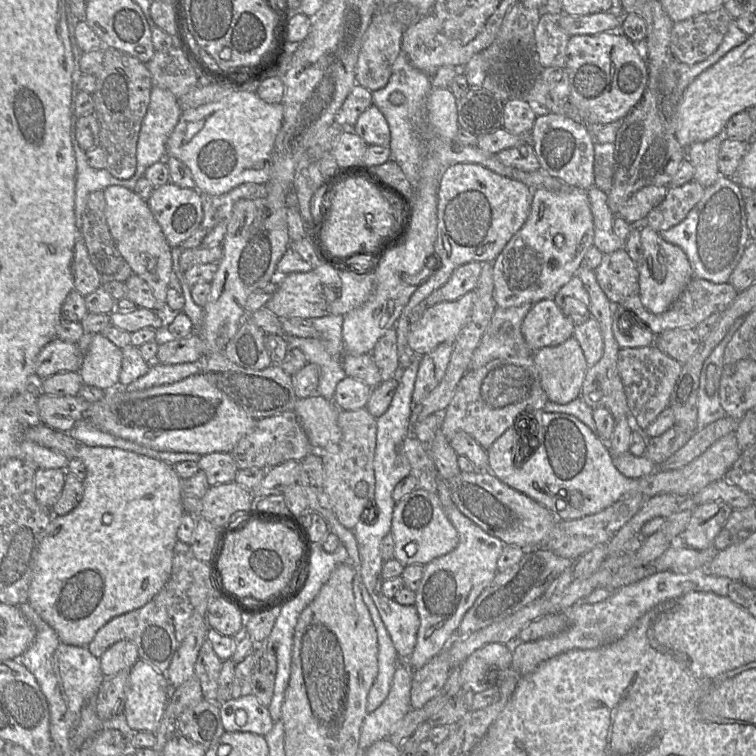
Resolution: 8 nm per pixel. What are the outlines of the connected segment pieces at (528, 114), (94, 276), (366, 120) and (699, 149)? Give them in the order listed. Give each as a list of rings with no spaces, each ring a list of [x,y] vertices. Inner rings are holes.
[[[514,97],[504,104],[502,127],[514,135],[532,131],[536,113],[523,97]]]
[[[83,236],[77,239],[74,246],[72,271],[74,288],[84,297],[101,287],[101,276],[91,263]]]
[[[373,104],[360,114],[355,125],[348,129],[353,130],[368,146],[389,147],[391,137],[388,122]]]
[[[724,134],[703,142],[695,142],[686,149],[686,159],[694,169],[693,180],[704,188],[709,187],[720,175],[718,154]]]

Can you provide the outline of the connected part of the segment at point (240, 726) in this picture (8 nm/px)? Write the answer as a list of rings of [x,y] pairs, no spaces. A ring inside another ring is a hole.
[[[254,694],[229,698],[219,704],[221,722],[227,732],[252,732],[266,735],[274,721],[269,710]]]

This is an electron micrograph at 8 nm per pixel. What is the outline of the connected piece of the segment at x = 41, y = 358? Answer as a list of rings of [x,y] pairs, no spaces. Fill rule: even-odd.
[[[55,338],[39,352],[35,363],[35,377],[40,381],[59,372],[79,372],[85,353],[77,343]]]

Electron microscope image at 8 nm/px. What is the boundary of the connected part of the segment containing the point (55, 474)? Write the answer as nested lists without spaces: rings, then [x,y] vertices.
[[[58,468],[36,469],[34,495],[43,508],[51,511],[63,490],[66,471]]]

